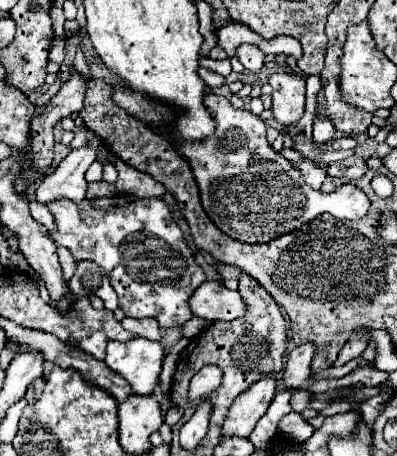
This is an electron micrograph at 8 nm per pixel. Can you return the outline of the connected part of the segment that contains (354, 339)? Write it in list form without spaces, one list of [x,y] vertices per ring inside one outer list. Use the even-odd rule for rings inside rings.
[[[358,329],[358,331],[354,331],[354,335],[346,341],[346,345],[342,347],[342,351],[340,351],[340,355],[338,355],[338,359],[336,359],[336,367],[338,365],[344,365],[344,363],[348,363],[350,359],[354,359],[354,357],[360,357],[362,355],[362,351],[366,349],[366,345],[368,345],[368,333],[366,333],[366,329]]]

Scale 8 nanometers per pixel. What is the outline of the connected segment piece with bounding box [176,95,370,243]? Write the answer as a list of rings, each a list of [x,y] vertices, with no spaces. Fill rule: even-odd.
[[[206,95],[204,105],[208,113],[212,113],[212,117],[216,119],[216,131],[212,133],[212,137],[206,137],[204,141],[186,141],[184,145],[178,145],[176,149],[190,163],[190,169],[194,171],[204,211],[208,213],[212,223],[218,229],[222,229],[228,237],[238,239],[242,243],[266,243],[266,241],[272,241],[274,237],[286,235],[302,227],[304,223],[326,212],[343,221],[358,220],[368,213],[370,209],[368,197],[364,195],[362,189],[352,184],[345,184],[327,194],[310,189],[304,183],[300,171],[296,171],[292,163],[288,163],[280,153],[276,153],[270,147],[270,143],[266,141],[266,125],[260,117],[252,115],[250,111],[234,109],[230,101],[220,95]]]

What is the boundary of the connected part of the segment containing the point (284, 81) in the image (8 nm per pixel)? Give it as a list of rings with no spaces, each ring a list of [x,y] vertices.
[[[278,71],[270,75],[272,85],[272,113],[282,125],[296,123],[306,109],[306,81],[302,75]]]

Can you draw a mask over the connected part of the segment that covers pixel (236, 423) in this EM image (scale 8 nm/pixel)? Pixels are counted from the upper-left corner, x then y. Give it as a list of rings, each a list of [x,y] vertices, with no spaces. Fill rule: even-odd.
[[[260,377],[256,385],[248,387],[236,401],[230,405],[228,417],[224,421],[222,433],[224,435],[238,435],[248,437],[256,425],[256,421],[266,413],[274,393],[276,393],[278,381],[276,377]]]

